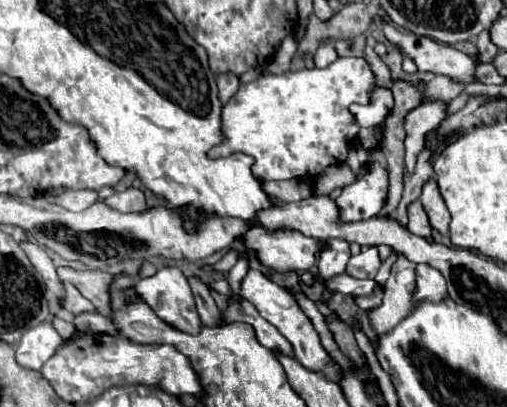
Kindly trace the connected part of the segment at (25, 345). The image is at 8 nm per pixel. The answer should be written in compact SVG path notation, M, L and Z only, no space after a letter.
M42 322L30 328L20 342L16 344L16 360L20 366L30 370L40 370L46 360L54 356L58 346L62 344L62 336L48 322Z

